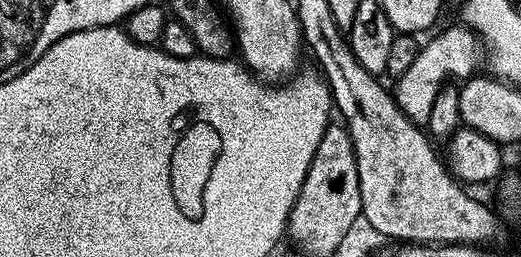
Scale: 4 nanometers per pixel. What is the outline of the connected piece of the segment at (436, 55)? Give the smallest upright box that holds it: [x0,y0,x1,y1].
[394,23,482,119]

